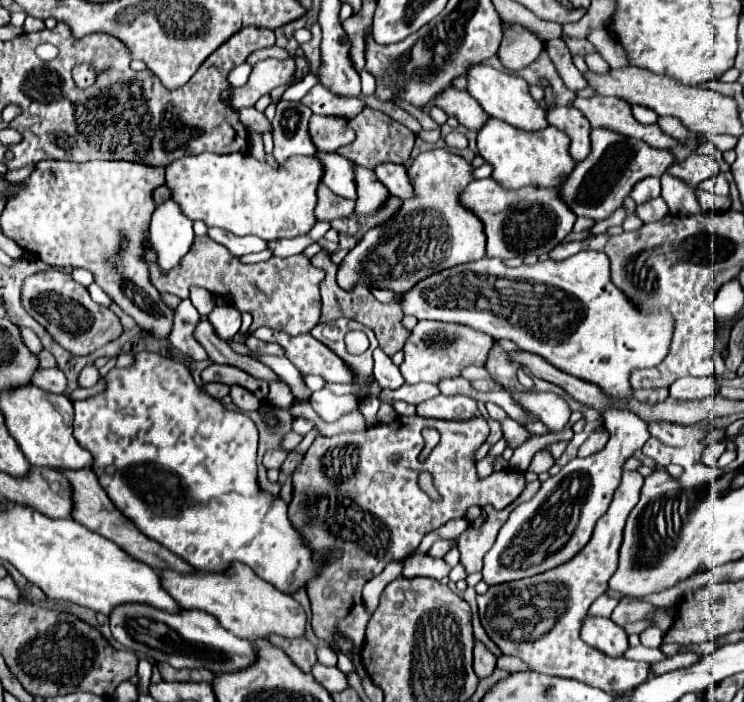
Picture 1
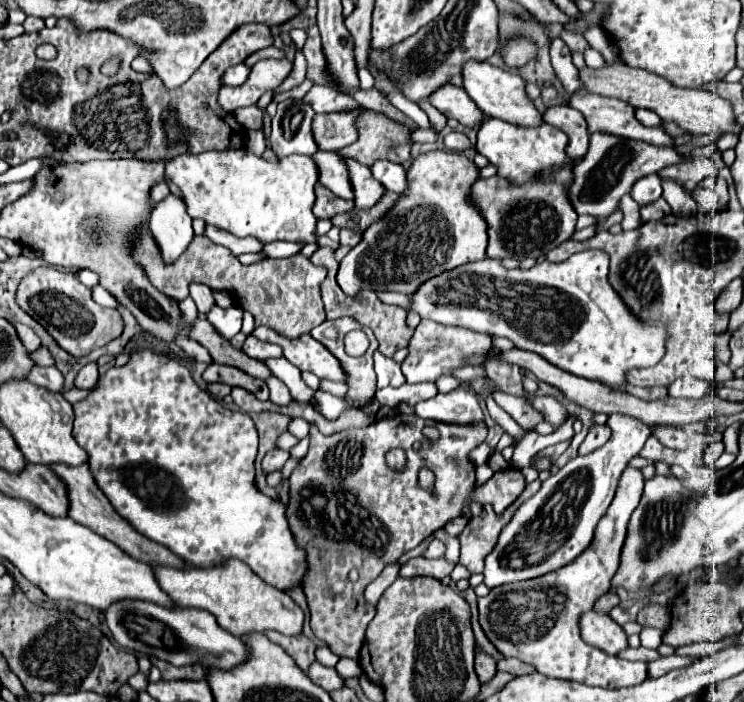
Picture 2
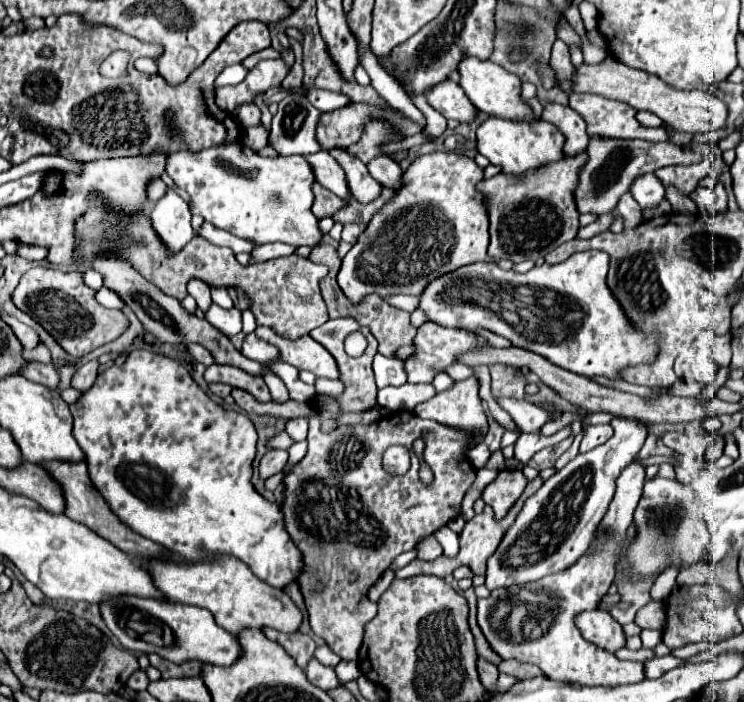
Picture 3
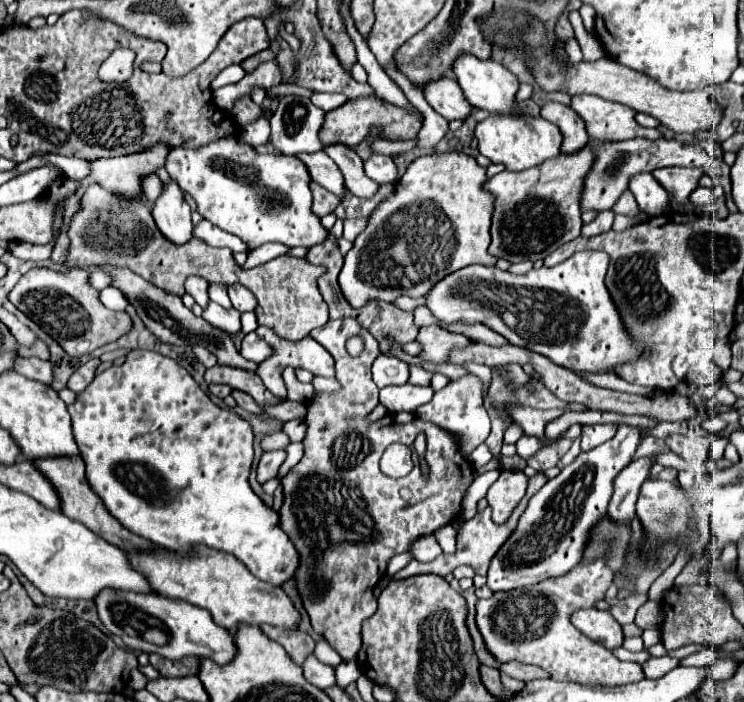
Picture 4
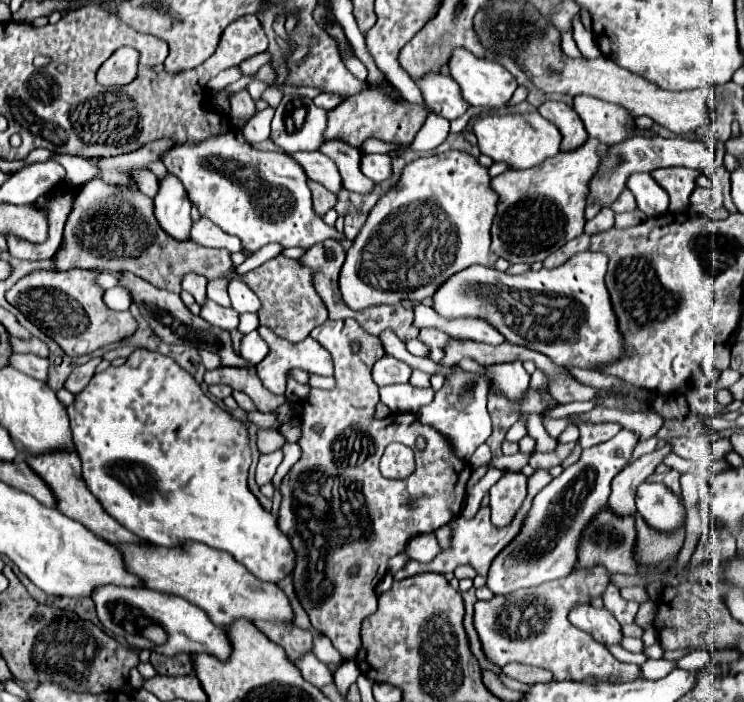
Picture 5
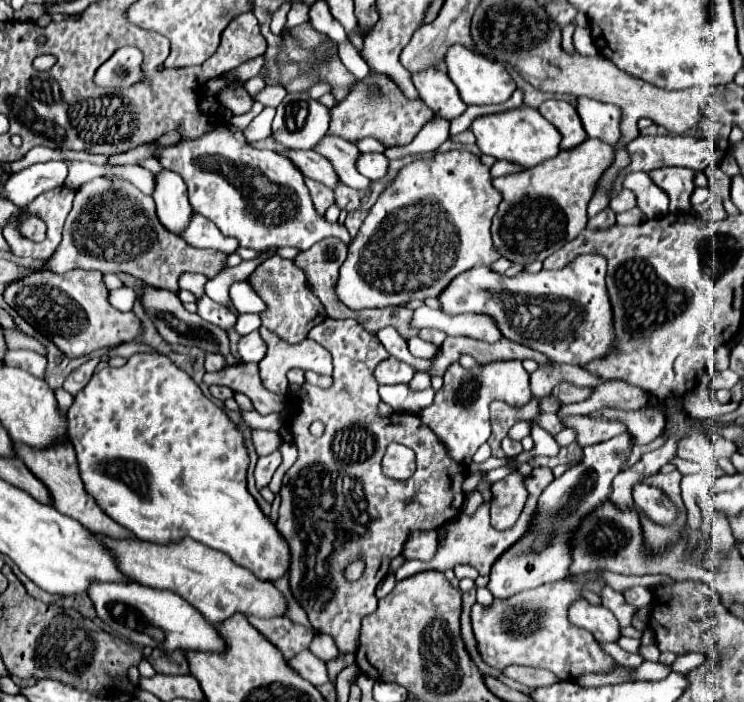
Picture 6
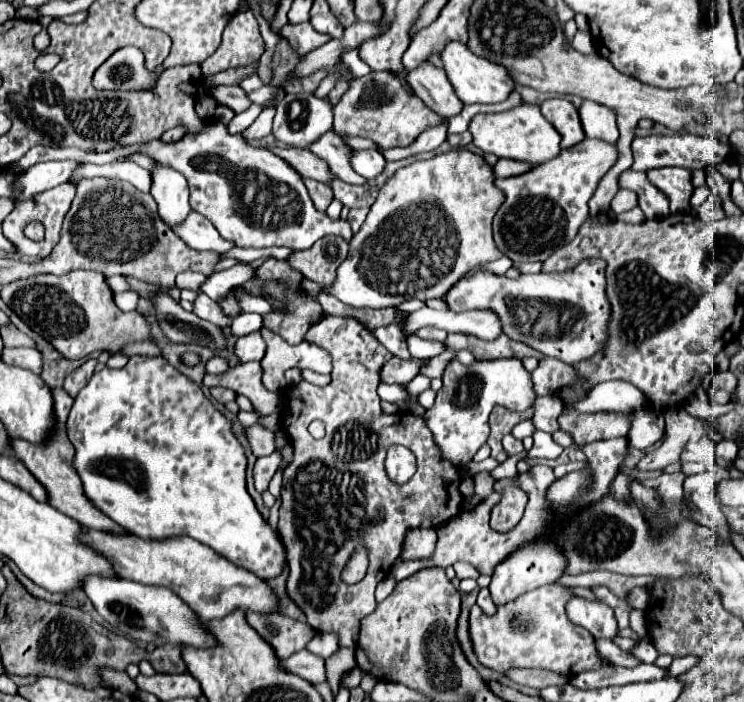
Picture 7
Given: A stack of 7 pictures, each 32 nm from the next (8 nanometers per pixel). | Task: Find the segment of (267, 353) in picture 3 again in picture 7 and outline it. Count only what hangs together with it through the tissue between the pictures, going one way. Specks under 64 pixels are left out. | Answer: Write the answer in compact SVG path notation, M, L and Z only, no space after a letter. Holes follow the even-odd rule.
M252 332L252 334L240 336L236 340L234 354L238 356L240 362L250 362L250 360L260 362L264 358L264 352L266 352L266 344L264 344L260 332Z

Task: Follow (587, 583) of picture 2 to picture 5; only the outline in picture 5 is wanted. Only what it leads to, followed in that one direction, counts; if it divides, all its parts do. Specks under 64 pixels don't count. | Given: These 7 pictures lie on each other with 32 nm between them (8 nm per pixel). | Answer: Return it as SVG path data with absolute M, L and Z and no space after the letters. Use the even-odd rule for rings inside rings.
M668 444L652 454L646 454L642 458L638 458L636 462L628 464L614 480L612 480L612 494L608 500L608 508L612 510L612 514L624 518L624 516L634 516L636 508L636 488L646 482L646 478L654 472L654 468L662 462L662 458L670 452L672 448L668 448ZM596 564L592 568L576 568L568 576L544 582L536 588L516 590L506 596L494 596L492 600L478 600L474 606L474 626L482 640L484 654L498 666L508 662L540 666L550 670L554 680L586 682L588 678L600 678L602 682L632 682L642 678L640 666L618 662L606 646L590 640L586 632L580 632L568 622L572 608L602 598L608 584L610 572L602 564Z

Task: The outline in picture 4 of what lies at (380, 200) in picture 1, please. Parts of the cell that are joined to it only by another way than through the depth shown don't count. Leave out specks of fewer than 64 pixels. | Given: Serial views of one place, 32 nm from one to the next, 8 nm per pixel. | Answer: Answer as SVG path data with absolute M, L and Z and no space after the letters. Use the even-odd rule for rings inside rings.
M332 146L324 150L328 150L328 156L332 156L332 160L336 160L336 164L340 166L348 192L358 196L360 200L368 200L378 192L380 186L372 178L366 176L364 164L356 156L356 152L350 152L348 146Z

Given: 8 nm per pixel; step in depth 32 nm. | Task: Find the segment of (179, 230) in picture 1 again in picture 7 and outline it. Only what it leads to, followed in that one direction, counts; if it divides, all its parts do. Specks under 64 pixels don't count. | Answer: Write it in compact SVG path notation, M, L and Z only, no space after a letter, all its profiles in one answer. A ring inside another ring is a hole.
M156 164L152 172L152 198L158 204L158 214L170 228L182 224L192 210L188 204L188 184L184 176L172 168Z

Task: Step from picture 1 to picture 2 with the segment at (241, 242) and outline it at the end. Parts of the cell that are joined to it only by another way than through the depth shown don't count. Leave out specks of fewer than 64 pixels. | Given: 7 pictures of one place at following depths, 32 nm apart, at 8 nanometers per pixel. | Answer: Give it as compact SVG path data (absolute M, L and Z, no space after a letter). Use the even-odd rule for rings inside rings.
M206 226L206 232L204 232L210 240L214 240L216 244L220 246L226 246L234 256L240 256L240 254L248 254L248 252L260 252L264 248L264 244L252 236L246 236L246 238L238 238L230 232L224 232L216 226Z

